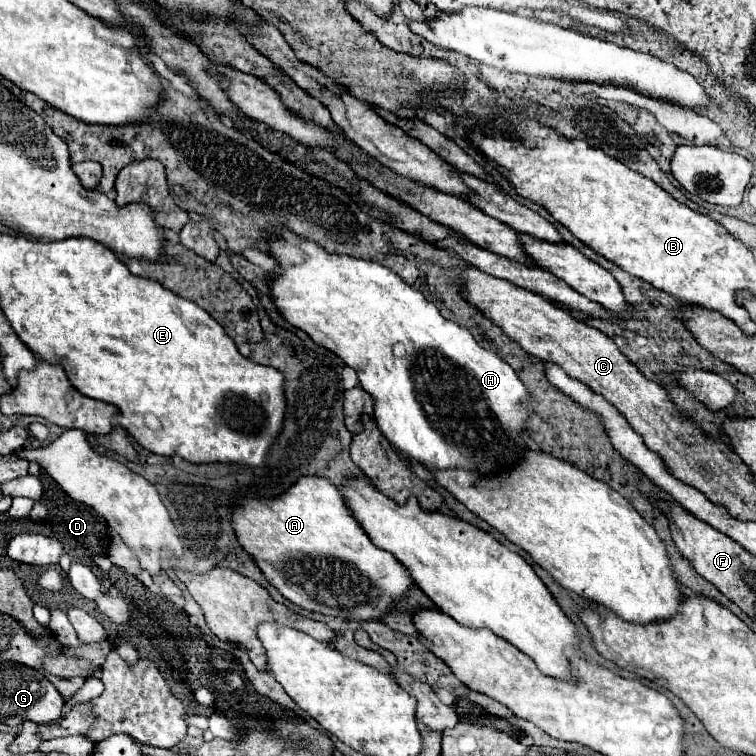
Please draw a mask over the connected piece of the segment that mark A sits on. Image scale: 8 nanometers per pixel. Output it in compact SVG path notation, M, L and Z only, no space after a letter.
M301 476L301 480L275 498L243 496L241 504L231 510L231 524L241 548L253 558L257 568L261 568L269 584L289 602L311 612L349 620L379 620L413 584L407 570L389 552L371 544L369 536L347 510L341 490L319 476Z

